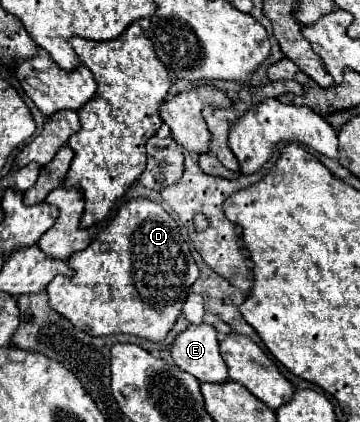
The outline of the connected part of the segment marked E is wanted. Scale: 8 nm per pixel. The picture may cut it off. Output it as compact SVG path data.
M209 324L187 326L173 342L173 362L199 382L227 382L227 364L219 354L217 330Z

